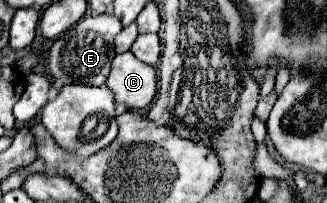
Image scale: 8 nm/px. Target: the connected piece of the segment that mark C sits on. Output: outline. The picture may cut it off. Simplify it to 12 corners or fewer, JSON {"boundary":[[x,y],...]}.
{"boundary":[[117,54],[107,86],[117,104],[147,108],[157,92],[155,68]]}

